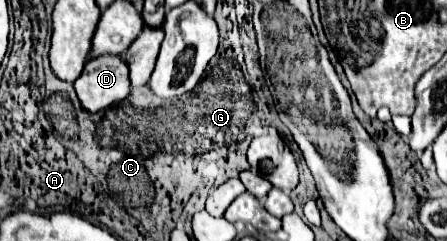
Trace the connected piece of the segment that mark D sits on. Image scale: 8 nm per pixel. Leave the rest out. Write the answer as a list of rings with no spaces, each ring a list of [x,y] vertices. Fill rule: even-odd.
[[[123,56],[91,58],[85,64],[83,74],[75,80],[75,92],[77,92],[83,108],[89,110],[89,112],[101,112],[101,110],[107,110],[113,104],[119,104],[121,100],[125,100],[131,94],[127,62],[123,60]]]

